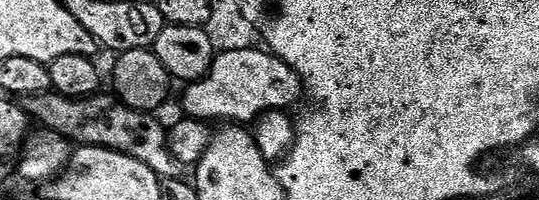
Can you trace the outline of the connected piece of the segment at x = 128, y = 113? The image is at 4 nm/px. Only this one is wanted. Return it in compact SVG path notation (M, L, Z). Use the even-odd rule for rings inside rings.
M55 91L44 92L41 96L24 97L23 107L34 121L37 120L42 129L58 132L77 146L99 146L110 148L116 152L135 158L135 162L143 162L155 174L162 178L177 178L182 175L182 165L169 149L169 133L166 125L153 120L152 115L136 112L126 104L122 104L116 95L98 94L85 96L76 100L70 96L61 96Z

